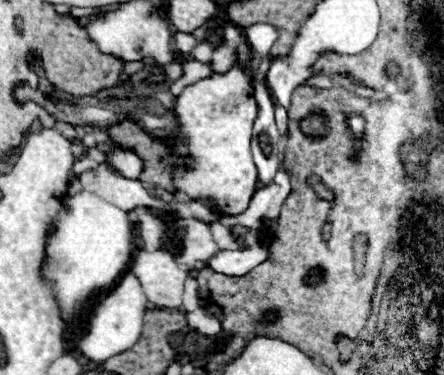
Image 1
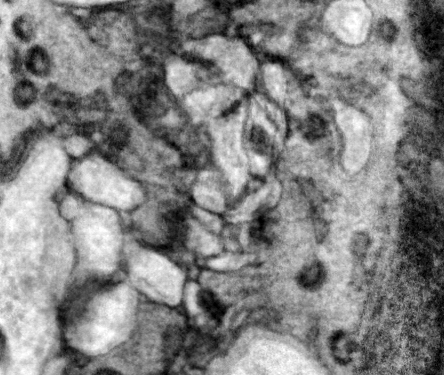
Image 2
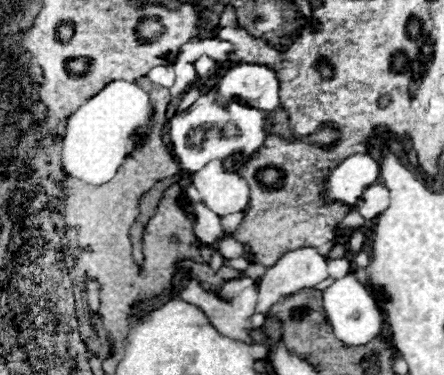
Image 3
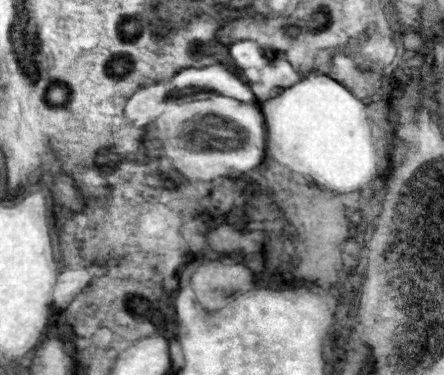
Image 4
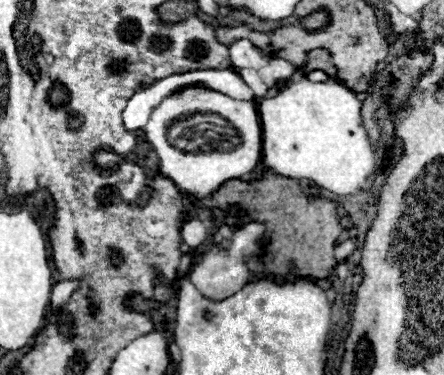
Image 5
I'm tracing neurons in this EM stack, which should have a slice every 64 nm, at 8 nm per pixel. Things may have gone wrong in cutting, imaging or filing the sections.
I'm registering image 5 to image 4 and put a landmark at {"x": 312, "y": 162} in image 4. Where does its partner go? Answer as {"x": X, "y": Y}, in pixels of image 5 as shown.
{"x": 312, "y": 162}

